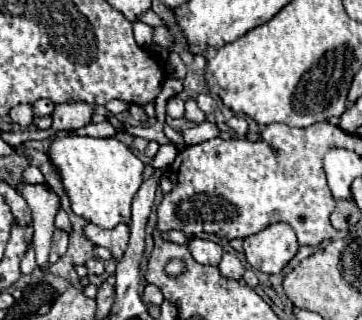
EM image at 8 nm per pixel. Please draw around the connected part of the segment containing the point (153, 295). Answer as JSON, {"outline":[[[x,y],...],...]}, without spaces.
{"outline":[[[146,284],[146,288],[144,288],[144,294],[142,294],[142,300],[144,302],[152,302],[152,304],[160,304],[162,300],[164,300],[164,296],[160,294],[160,288],[156,288],[154,284]]]}

